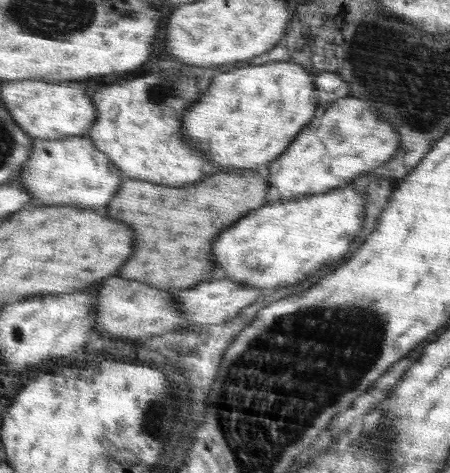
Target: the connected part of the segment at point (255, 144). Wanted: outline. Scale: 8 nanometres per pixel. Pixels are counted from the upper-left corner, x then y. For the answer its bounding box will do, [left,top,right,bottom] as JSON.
[184,60,318,171]

